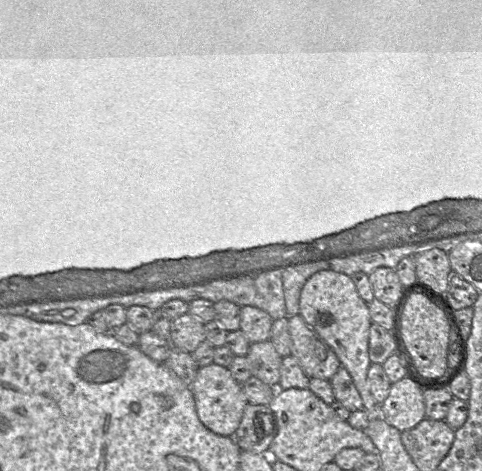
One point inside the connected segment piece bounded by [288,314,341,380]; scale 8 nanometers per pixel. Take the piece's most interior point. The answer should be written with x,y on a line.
318,360

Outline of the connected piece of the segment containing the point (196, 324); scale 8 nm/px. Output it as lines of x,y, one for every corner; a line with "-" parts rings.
186,313
172,320
172,347
192,353
205,340
205,324
199,318

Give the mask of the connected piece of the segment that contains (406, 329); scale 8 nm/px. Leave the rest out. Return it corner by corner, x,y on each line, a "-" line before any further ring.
413,294
404,307
401,321
403,339
419,375
438,377
444,373
450,338
446,317
441,309
424,295

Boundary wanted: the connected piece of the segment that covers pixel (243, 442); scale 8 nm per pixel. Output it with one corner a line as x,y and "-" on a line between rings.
248,403
244,409
243,416
238,429
236,430
233,439
241,449
241,451
246,451
254,454
269,454
269,448
273,440
273,432
269,433
267,436
263,436
263,433
259,432
255,428
255,415
257,413
265,413
267,417
274,423
274,430
276,426
276,418
270,409
269,405
257,405

